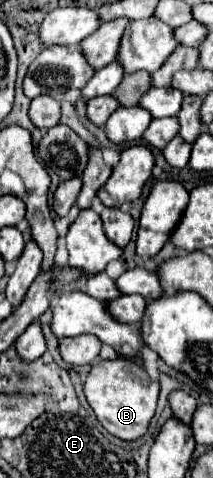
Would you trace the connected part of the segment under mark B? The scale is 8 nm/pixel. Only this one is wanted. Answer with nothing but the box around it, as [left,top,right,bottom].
[85,357,159,441]

